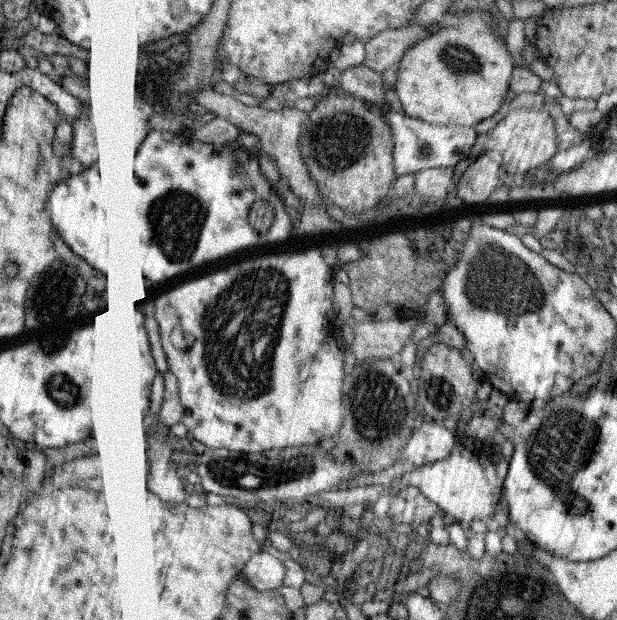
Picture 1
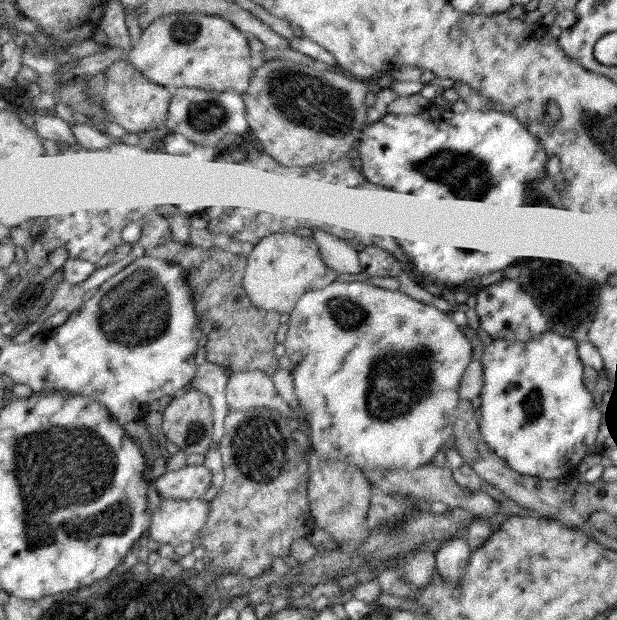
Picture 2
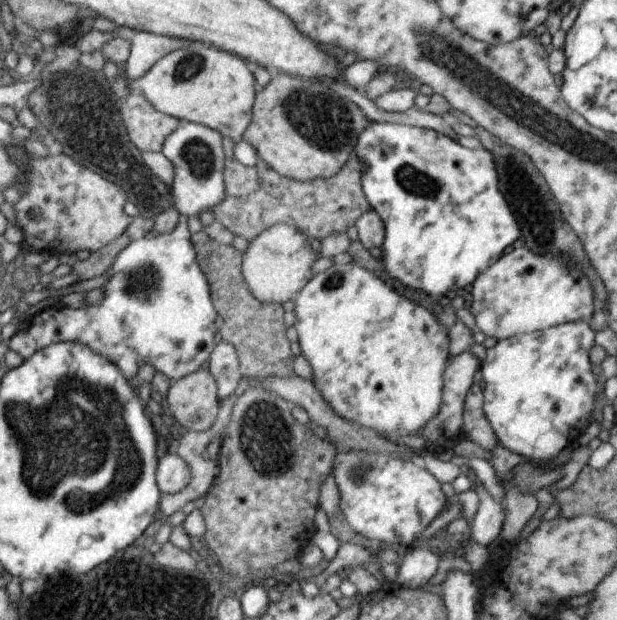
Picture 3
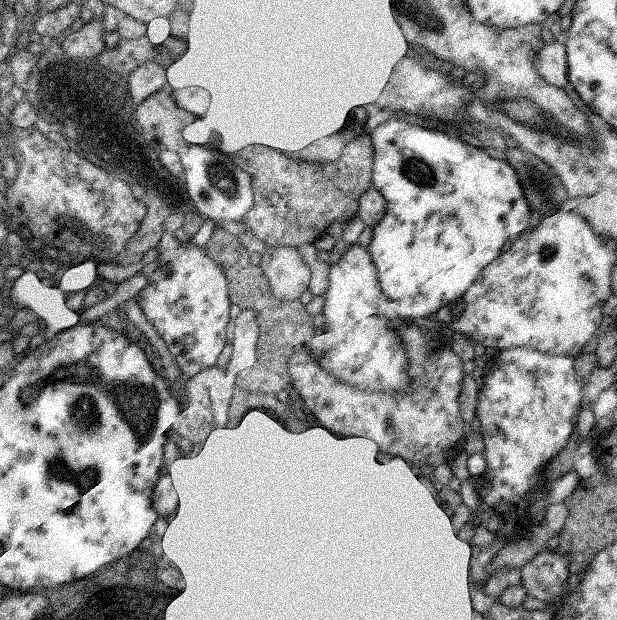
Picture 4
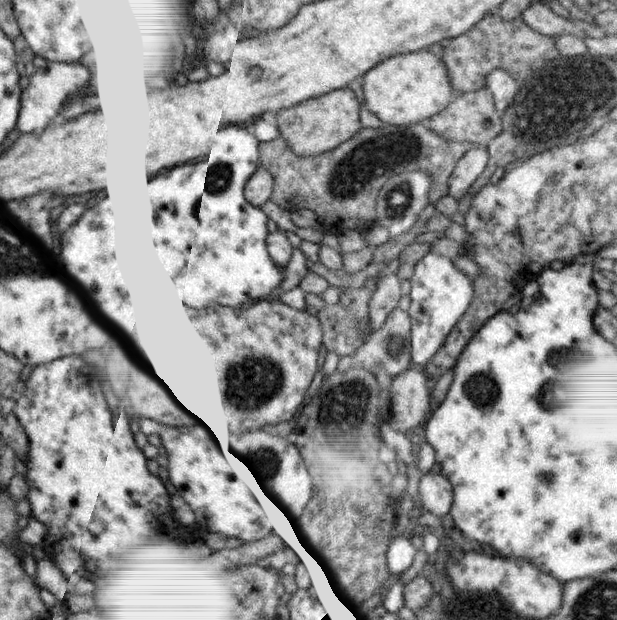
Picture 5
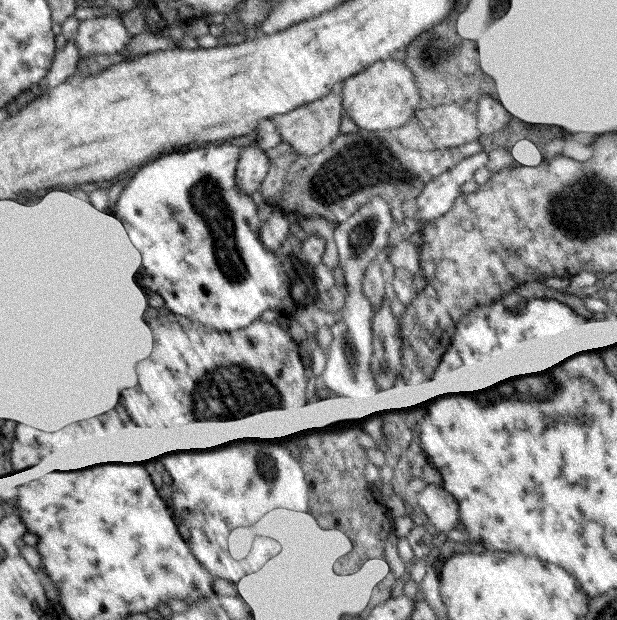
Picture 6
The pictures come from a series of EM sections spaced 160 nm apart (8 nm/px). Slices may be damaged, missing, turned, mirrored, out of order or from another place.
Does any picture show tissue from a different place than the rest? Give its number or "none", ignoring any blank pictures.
none

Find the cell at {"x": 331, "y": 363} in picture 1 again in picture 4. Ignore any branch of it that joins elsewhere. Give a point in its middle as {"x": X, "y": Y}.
{"x": 356, "y": 348}

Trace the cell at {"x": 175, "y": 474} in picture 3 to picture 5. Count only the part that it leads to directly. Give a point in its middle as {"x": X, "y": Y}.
{"x": 436, "y": 492}

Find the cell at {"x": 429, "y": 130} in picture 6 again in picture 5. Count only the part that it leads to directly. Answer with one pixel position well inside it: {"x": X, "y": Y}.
{"x": 472, "y": 118}

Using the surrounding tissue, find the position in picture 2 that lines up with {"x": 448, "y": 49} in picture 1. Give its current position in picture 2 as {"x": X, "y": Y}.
{"x": 196, "y": 9}

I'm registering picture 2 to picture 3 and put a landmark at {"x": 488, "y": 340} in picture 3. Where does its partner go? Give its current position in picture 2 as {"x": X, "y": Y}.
{"x": 487, "y": 357}

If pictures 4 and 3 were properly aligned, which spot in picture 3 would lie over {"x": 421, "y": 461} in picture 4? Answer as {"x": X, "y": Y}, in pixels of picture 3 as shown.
{"x": 431, "y": 454}

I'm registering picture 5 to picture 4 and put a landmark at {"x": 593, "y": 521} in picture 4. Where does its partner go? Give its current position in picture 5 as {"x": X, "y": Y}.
{"x": 6, "y": 524}

